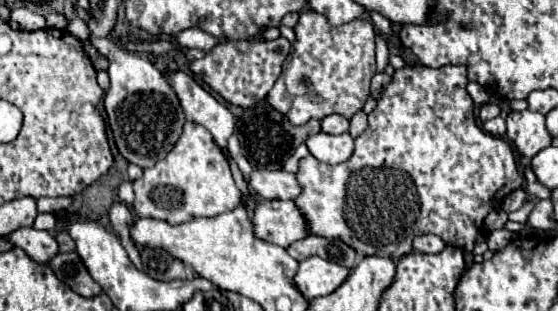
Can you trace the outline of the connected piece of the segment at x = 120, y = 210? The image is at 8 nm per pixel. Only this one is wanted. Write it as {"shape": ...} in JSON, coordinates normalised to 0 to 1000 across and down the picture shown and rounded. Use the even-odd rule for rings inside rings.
{"shape":[[[206,650],[206,656],[199,662],[199,675],[195,675],[195,701],[199,701],[199,727],[203,727],[203,740],[213,752],[213,772],[217,772],[217,785],[220,785],[220,797],[228,804],[235,842],[253,868],[249,810],[246,810],[242,785],[231,772],[231,727],[235,727],[235,714],[238,714],[235,675],[231,675],[228,656],[220,656],[220,650]]]}

